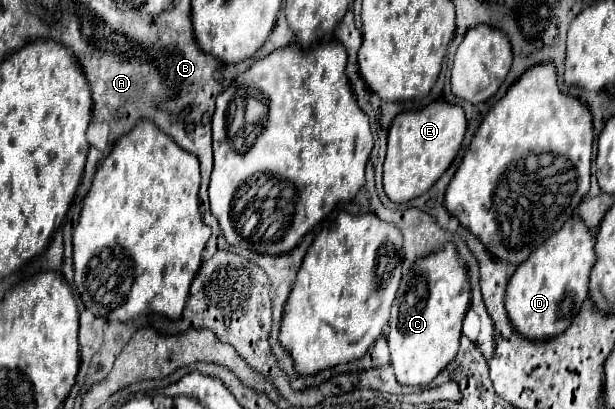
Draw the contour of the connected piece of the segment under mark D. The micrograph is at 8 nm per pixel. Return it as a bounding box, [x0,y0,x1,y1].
[505,215,595,339]

